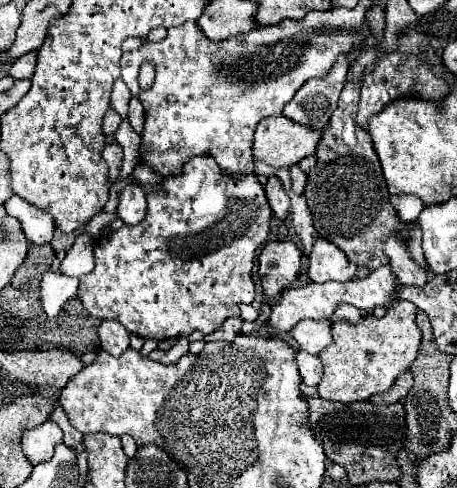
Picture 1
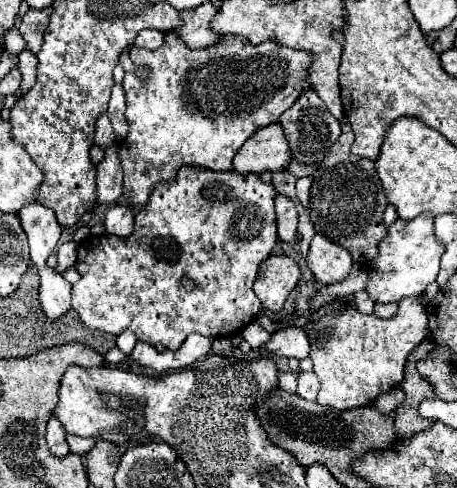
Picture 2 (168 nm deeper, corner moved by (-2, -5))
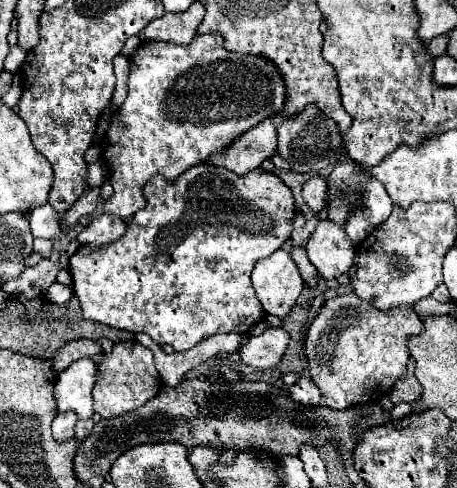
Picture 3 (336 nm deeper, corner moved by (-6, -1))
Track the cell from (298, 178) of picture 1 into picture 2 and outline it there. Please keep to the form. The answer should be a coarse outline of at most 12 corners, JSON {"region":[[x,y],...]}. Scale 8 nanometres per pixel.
{"region":[[311,178],[297,180],[297,198],[305,208],[309,206]]}

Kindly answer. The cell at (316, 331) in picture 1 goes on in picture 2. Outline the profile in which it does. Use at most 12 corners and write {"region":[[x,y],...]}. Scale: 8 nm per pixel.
{"region":[[303,328],[275,332],[267,350],[275,356],[303,360],[311,344]]}

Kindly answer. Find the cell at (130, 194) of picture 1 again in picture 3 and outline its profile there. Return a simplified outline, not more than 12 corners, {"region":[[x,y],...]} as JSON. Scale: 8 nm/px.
{"region":[[101,214],[77,236],[79,244],[107,246],[125,222]]}

